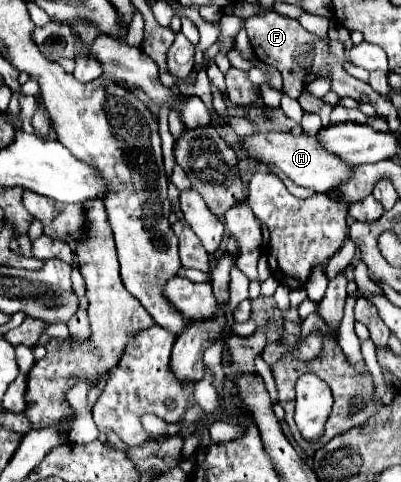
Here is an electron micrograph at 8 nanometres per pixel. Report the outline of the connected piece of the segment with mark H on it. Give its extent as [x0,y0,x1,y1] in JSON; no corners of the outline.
[243,132,353,192]

